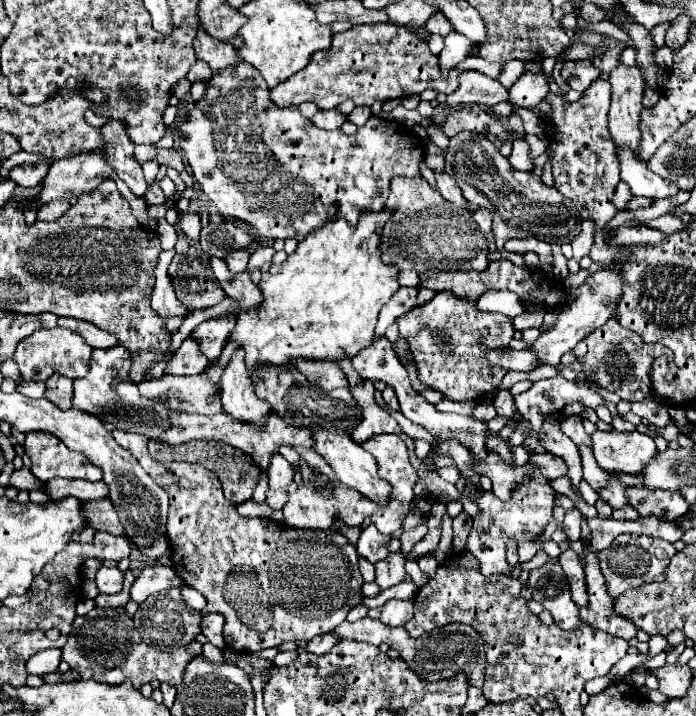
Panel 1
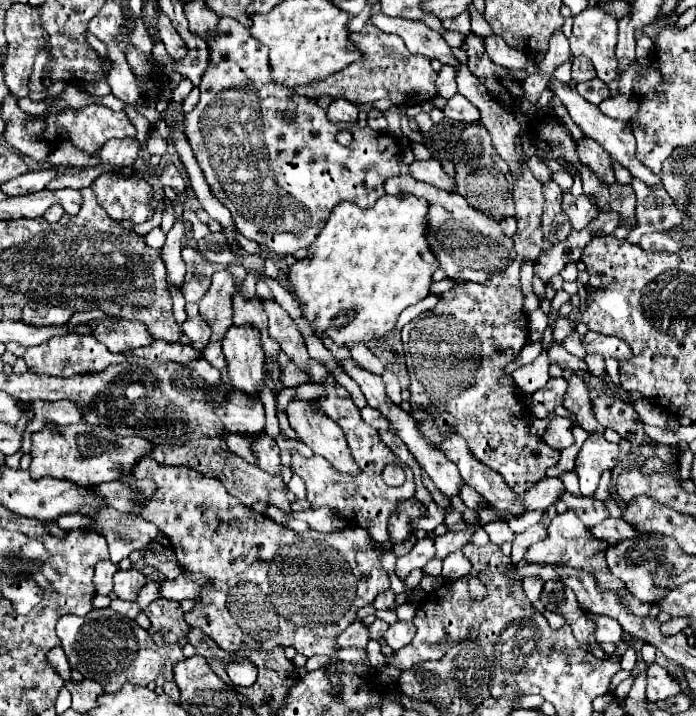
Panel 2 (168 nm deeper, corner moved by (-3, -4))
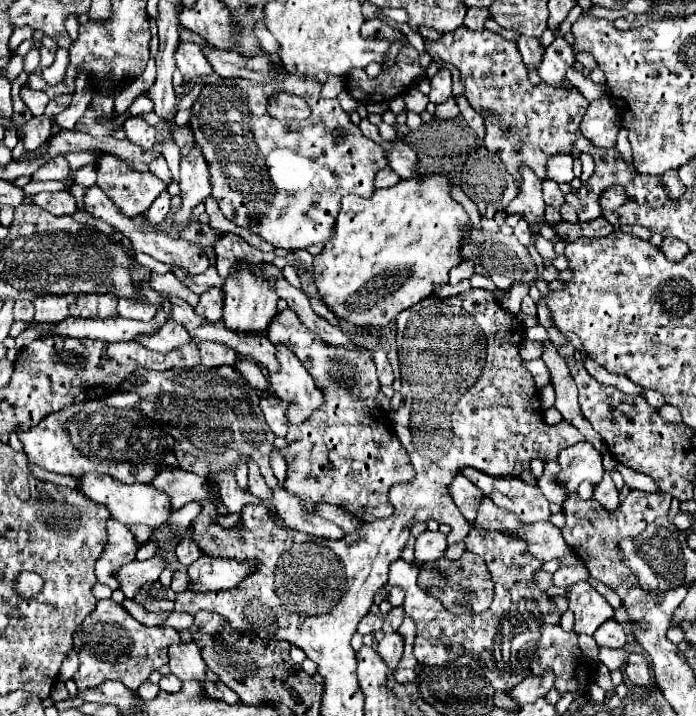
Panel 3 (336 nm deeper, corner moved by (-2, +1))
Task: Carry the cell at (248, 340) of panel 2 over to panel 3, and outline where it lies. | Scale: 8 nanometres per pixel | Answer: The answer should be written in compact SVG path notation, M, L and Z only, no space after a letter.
M237 265L231 277L225 281L225 303L223 303L223 323L229 331L235 333L265 333L271 319L277 315L277 293L273 291L271 283L265 283L261 277L259 265L253 269L245 265Z

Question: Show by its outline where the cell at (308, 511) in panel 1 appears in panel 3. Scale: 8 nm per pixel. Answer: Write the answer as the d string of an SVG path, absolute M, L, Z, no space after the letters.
M289 307L273 317L267 337L271 343L287 343L325 395L323 407L309 417L309 423L289 427L285 437L287 447L279 449L289 469L285 487L301 497L307 507L317 501L325 501L343 507L365 523L389 517L393 507L387 499L387 491L395 483L411 481L415 471L407 451L399 439L391 435L387 417L377 413L375 395L381 385L369 351L361 349L355 353L323 343L317 335L303 327L295 311Z

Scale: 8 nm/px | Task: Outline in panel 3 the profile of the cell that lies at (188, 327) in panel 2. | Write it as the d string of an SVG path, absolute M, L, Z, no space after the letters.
M211 287L201 295L195 307L195 313L207 323L217 323L221 319L221 309L223 309L223 291L217 287Z

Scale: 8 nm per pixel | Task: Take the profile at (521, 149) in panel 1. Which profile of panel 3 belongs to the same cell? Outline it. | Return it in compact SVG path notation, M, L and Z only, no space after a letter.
M553 155L547 161L547 177L555 183L573 181L573 157L571 155Z

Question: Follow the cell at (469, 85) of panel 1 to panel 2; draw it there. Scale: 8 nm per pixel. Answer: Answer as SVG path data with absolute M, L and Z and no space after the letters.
M454 94L446 106L442 108L444 116L456 122L472 123L480 119L479 110L471 104L464 96Z

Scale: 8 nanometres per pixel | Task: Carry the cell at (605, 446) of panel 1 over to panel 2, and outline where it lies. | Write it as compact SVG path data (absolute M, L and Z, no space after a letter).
M592 434L576 456L574 472L580 478L582 496L592 496L604 470L612 470L618 458L618 444L606 442L602 434Z

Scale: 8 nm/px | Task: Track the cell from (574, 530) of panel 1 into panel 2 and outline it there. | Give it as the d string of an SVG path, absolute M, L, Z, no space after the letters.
M564 492L562 500L566 502L568 508L572 508L572 510L578 512L580 520L584 520L586 526L594 526L594 524L602 522L604 518L608 518L608 510L606 510L604 502L596 500L592 496L590 498L578 498L578 496L570 494L570 492Z

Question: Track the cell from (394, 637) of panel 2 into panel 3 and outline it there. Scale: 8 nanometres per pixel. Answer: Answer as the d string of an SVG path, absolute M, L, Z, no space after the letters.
M397 631L385 633L383 639L379 639L379 655L383 657L383 661L387 663L387 667L391 671L395 671L401 655L403 655L403 647L405 647L405 637Z

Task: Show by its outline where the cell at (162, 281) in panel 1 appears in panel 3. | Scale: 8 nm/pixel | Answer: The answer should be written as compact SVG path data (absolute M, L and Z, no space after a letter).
M195 147L191 155L181 157L181 207L173 215L173 227L185 229L191 221L191 211L211 195L211 185L209 185L209 171L207 163L201 155L201 151Z

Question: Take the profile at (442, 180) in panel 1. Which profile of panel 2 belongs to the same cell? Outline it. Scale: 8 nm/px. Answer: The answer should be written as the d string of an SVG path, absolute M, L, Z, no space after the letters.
M430 158L430 160L414 160L410 164L410 176L418 182L424 182L424 184L430 184L434 188L440 188L440 190L452 190L454 186L454 180L442 170L440 162Z

